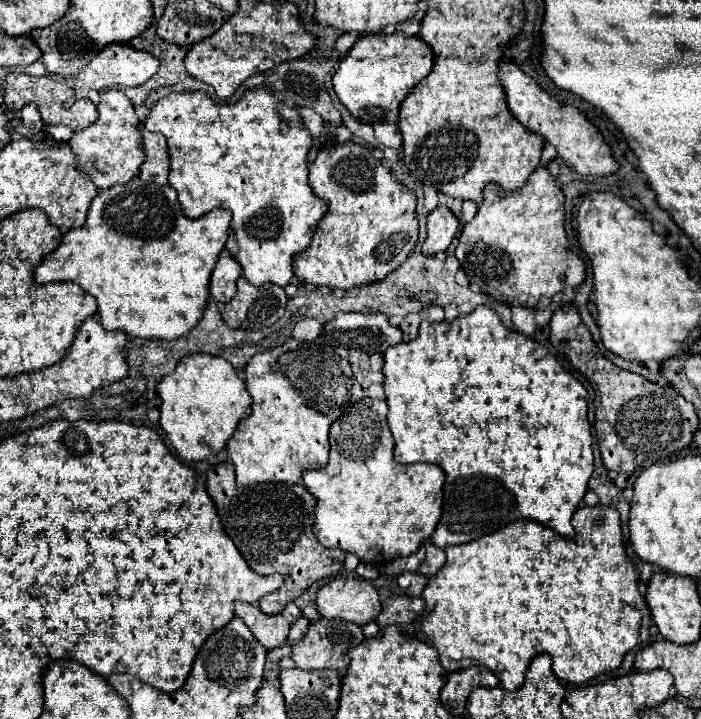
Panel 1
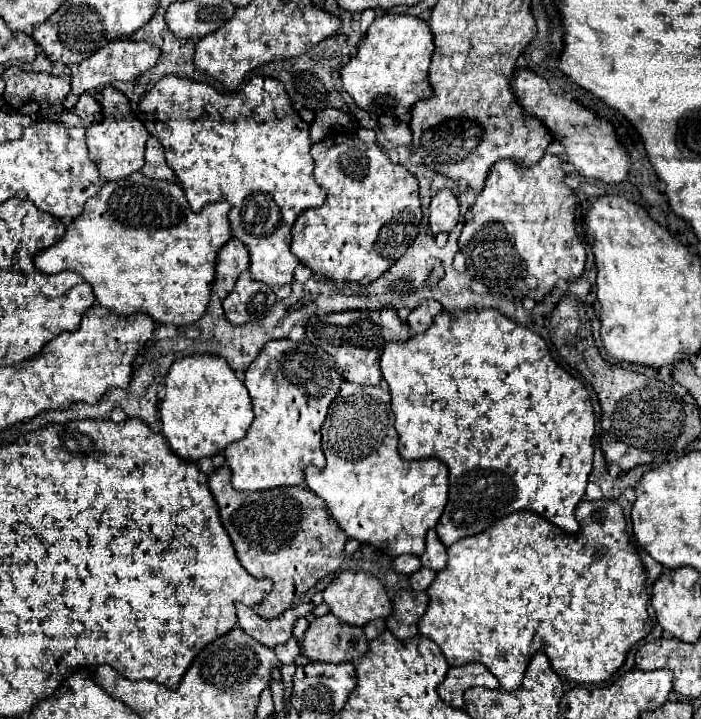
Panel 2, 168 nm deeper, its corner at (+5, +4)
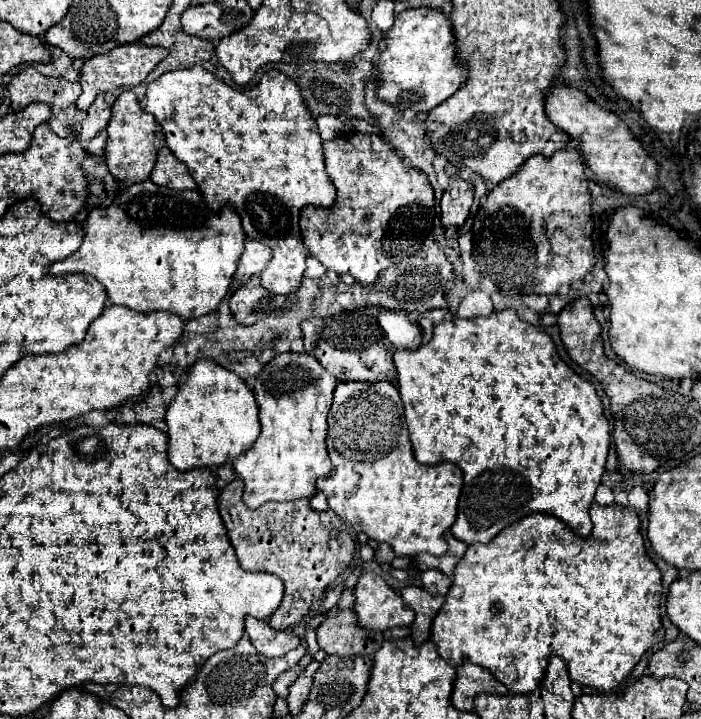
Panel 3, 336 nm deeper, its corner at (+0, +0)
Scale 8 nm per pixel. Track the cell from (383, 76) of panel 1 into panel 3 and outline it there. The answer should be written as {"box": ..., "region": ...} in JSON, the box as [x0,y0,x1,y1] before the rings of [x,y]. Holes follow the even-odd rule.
{"box":[374,8,466,112],"region":[[[410,8],[396,14],[392,28],[386,32],[386,48],[380,52],[380,60],[376,68],[378,68],[378,78],[374,84],[376,84],[378,100],[398,110],[412,108],[414,112],[428,112],[430,108],[436,108],[440,102],[450,98],[466,80],[466,70],[456,60],[450,20],[436,8]]]}

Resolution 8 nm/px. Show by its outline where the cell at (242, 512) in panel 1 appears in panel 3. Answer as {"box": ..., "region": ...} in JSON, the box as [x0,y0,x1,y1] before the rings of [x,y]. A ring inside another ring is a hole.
{"box":[218,478,356,630],"region":[[[236,478],[220,492],[218,510],[240,566],[246,572],[276,574],[284,582],[284,602],[268,620],[274,630],[290,628],[308,616],[312,602],[324,596],[326,588],[334,584],[354,558],[356,544],[348,526],[332,510],[312,510],[306,498],[250,510],[242,502],[242,480]]]}

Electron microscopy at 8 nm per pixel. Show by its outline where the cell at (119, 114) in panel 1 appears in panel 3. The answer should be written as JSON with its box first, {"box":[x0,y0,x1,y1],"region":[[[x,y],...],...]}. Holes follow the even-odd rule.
{"box":[104,90,164,184],"region":[[[124,90],[116,98],[106,132],[108,132],[108,140],[104,152],[106,152],[106,166],[112,172],[112,176],[124,184],[144,182],[146,178],[150,178],[156,152],[160,146],[164,146],[164,136],[160,136],[160,130],[156,130],[154,116],[146,114],[140,108],[140,102],[136,100],[132,90]]]}

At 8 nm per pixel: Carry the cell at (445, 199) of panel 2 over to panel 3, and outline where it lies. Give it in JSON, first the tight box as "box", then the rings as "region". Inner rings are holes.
{"box":[440,176,474,226],"region":[[[452,176],[450,178],[450,186],[444,192],[442,200],[440,200],[440,210],[442,210],[442,226],[462,226],[464,220],[468,218],[470,206],[472,206],[472,198],[474,198],[474,188],[472,184],[464,182],[460,176]]]}

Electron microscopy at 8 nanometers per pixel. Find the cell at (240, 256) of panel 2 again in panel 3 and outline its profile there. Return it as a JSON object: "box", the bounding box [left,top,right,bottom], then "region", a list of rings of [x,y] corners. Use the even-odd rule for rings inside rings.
{"box":[234,240,272,284],"region":[[[246,240],[244,252],[242,252],[240,260],[238,260],[238,268],[236,268],[234,280],[244,284],[250,276],[260,274],[266,268],[270,256],[272,256],[272,252],[268,252],[268,246],[260,244],[256,240]]]}

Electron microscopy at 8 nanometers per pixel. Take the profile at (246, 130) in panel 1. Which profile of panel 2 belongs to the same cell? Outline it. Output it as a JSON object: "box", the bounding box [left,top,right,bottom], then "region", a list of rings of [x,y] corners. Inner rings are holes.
{"box":[135,76,327,286],"region":[[[163,76],[147,94],[143,94],[135,114],[145,124],[147,132],[163,144],[167,164],[175,170],[193,212],[199,212],[205,204],[223,198],[233,204],[229,220],[233,236],[243,240],[249,248],[251,276],[269,286],[291,284],[293,270],[299,264],[299,258],[289,250],[291,226],[303,210],[321,206],[327,192],[313,178],[309,126],[293,110],[283,84],[275,78],[253,76],[243,88],[221,94],[203,82],[181,76]]]}

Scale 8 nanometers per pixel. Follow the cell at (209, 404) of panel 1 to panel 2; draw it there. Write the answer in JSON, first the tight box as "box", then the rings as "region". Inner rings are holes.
{"box":[159,354,253,462],"region":[[[201,354],[173,362],[165,388],[167,394],[159,406],[163,436],[183,460],[199,462],[201,458],[215,456],[227,444],[241,440],[253,422],[249,392],[221,356]]]}

